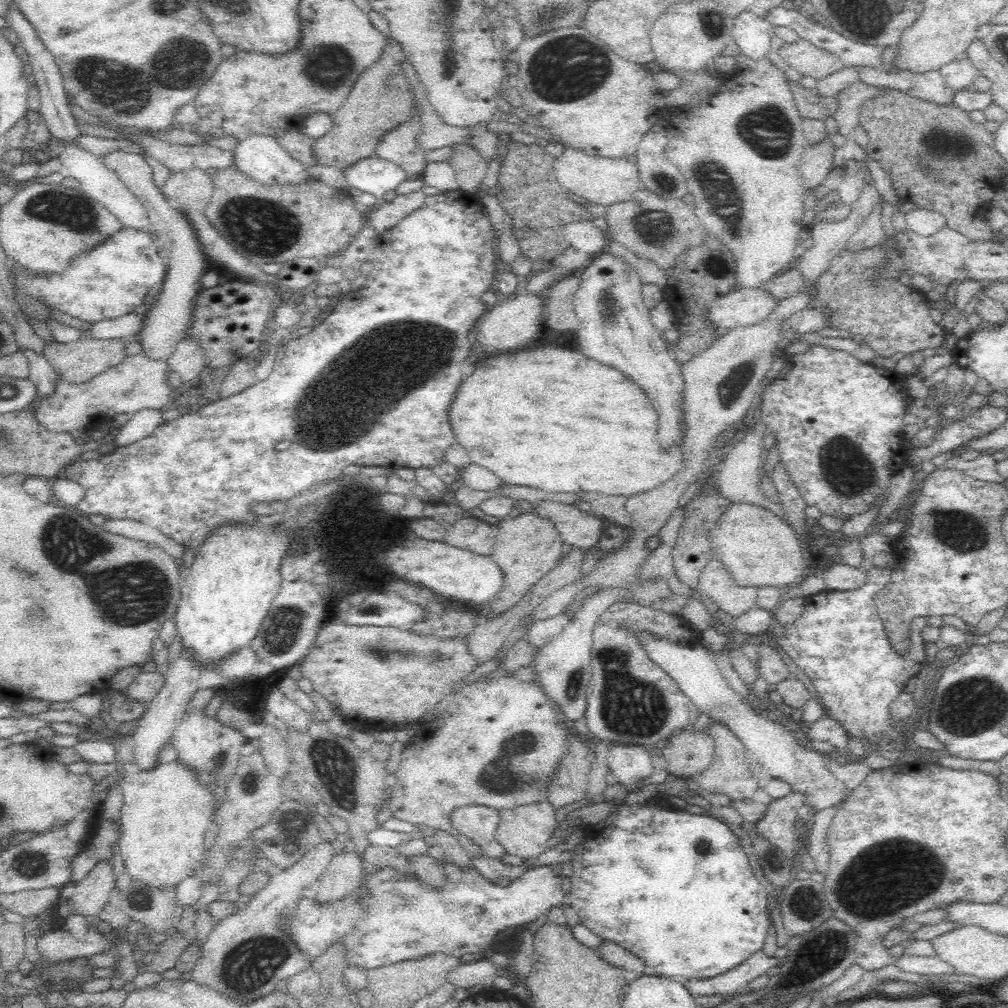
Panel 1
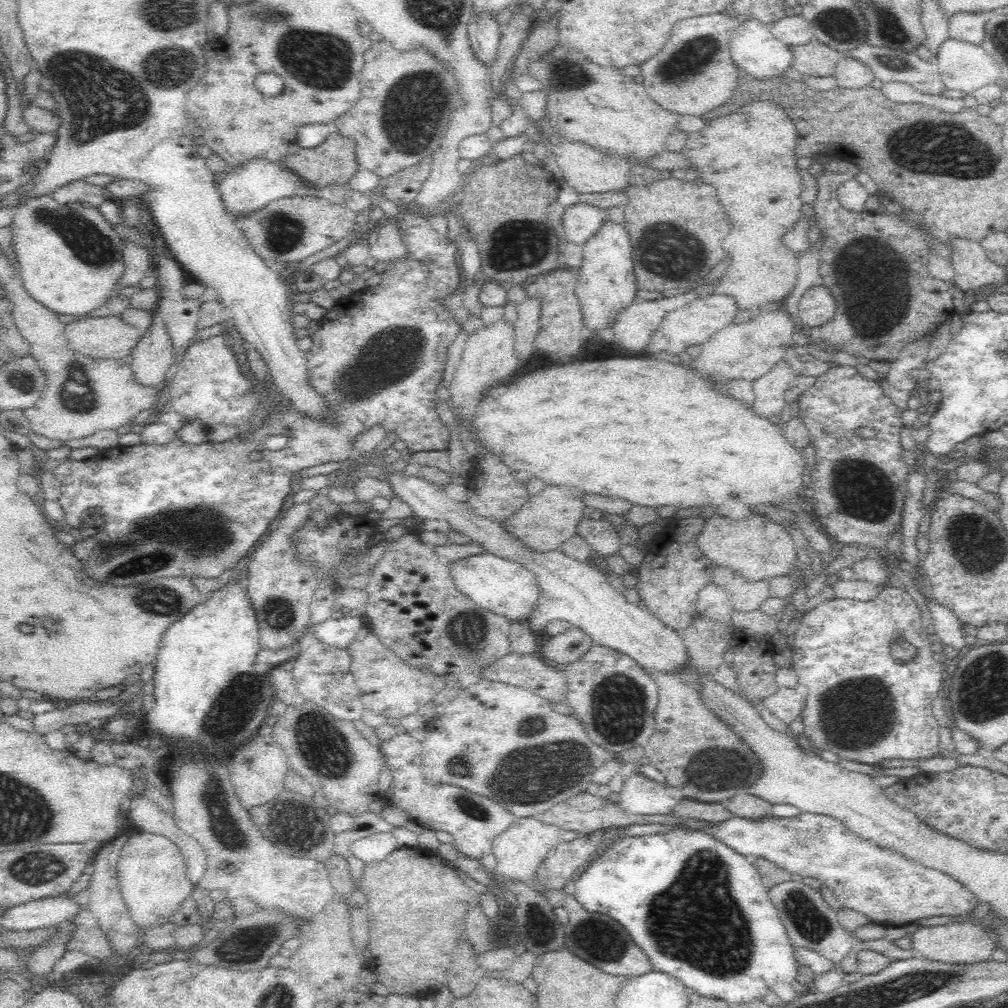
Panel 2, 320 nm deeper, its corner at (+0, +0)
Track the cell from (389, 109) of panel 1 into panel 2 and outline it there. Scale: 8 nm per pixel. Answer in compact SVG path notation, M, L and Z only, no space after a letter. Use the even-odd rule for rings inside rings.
M333 131L320 146L310 148L310 150L301 148L297 154L287 156L280 162L280 165L294 171L310 187L321 189L328 186L346 185L350 177L360 169L358 161L356 161L355 147L354 139L345 138L340 133Z

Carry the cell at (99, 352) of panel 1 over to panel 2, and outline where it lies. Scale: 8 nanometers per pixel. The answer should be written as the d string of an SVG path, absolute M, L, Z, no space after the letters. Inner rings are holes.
M120 315L86 316L65 327L74 352L90 358L127 360L142 333L126 324Z

